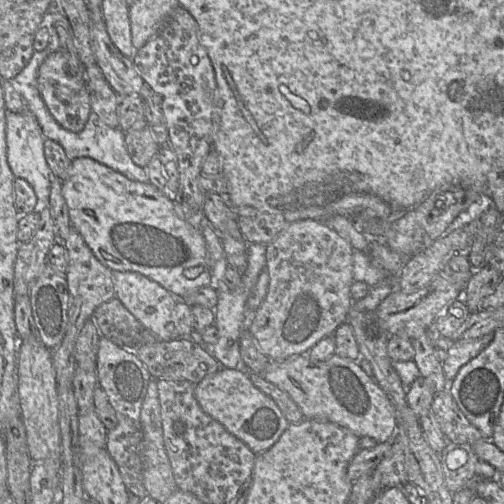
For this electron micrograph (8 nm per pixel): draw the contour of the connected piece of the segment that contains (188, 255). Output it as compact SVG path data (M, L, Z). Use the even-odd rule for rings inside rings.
M81 157L72 160L68 177L62 181L62 195L73 229L83 237L95 257L110 270L140 273L160 284L178 300L183 300L194 289L213 284L202 231L182 217L172 195L161 192L150 182L130 180L92 158Z

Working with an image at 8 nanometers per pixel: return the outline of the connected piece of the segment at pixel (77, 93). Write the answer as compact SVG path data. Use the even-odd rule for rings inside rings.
M59 48L52 52L38 70L37 86L53 118L66 130L81 132L92 111L90 96L84 80L68 73L69 53Z

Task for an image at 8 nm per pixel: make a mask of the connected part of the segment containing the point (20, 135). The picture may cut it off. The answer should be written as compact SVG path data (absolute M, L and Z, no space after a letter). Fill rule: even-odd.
M7 110L5 117L8 164L15 178L23 178L33 187L39 206L48 206L51 182L54 176L45 158L45 138L41 127L36 117L29 110L21 113Z

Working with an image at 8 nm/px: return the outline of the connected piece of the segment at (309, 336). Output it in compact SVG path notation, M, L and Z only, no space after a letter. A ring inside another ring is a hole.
M304 219L290 223L266 246L266 268L269 285L265 299L250 316L247 328L256 339L261 351L273 362L307 353L318 341L331 336L347 321L352 304L350 288L353 278L353 248L325 222Z

